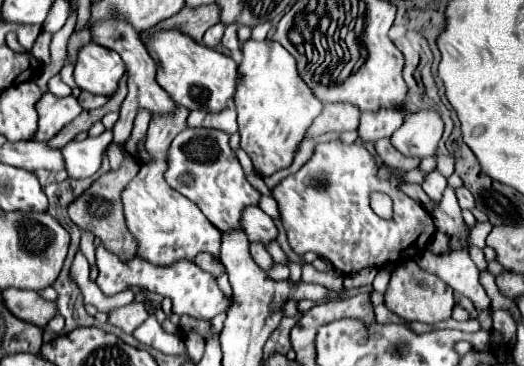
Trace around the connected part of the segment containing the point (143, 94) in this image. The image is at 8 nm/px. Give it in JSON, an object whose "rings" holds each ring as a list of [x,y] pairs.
{"rings":[[[109,17],[109,21],[97,21],[97,25],[91,25],[89,31],[91,31],[91,39],[93,39],[95,43],[117,51],[117,53],[121,55],[121,59],[125,61],[125,65],[127,65],[127,87],[129,87],[129,95],[125,97],[125,101],[123,101],[123,105],[120,107],[119,119],[112,129],[113,141],[107,149],[110,167],[112,170],[116,171],[119,169],[124,159],[124,155],[120,151],[120,144],[129,138],[137,111],[139,111],[141,107],[145,107],[145,109],[149,109],[153,115],[157,115],[157,113],[169,113],[169,111],[175,109],[175,103],[173,103],[171,97],[157,85],[157,81],[155,81],[155,61],[149,57],[145,45],[141,43],[139,33],[137,33],[127,21],[121,21],[121,17]]]}

